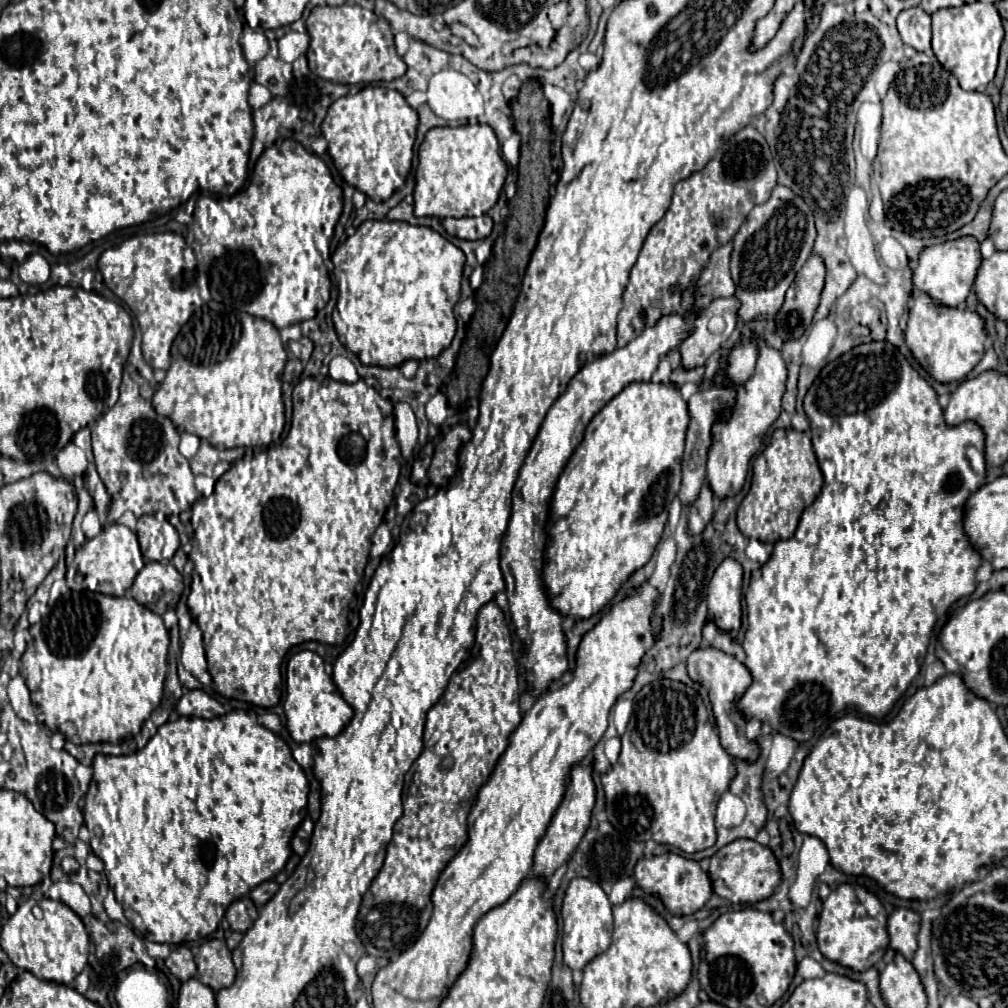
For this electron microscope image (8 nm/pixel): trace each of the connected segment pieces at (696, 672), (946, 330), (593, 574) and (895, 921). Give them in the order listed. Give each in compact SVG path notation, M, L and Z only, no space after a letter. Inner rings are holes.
M706 647L706 649L696 649L690 657L688 657L688 675L702 683L708 689L710 701L712 701L712 711L716 717L716 725L718 725L718 733L720 733L720 741L722 747L736 759L744 759L744 761L756 761L760 755L760 747L756 741L750 741L744 733L746 729L746 717L742 715L742 711L738 709L738 701L740 697L746 693L746 689L752 685L752 675L746 669L744 663L740 663L736 657L726 655L720 649L714 647Z
M920 293L912 299L910 319L904 333L914 357L940 383L964 379L982 359L984 343L988 337L986 323L976 311L938 305L936 299L932 299L928 293Z
M630 383L590 421L584 441L566 465L546 525L548 547L544 581L550 603L564 615L586 619L604 609L620 585L652 557L668 519L670 503L680 489L680 457L684 453L688 405L672 383Z
M896 909L888 917L888 933L890 933L890 947L904 953L908 961L916 953L916 935L920 931L920 915L912 909Z

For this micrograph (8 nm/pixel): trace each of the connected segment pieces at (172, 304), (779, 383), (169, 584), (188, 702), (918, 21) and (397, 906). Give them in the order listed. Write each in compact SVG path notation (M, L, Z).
M173 232L138 235L100 255L104 283L130 307L142 332L142 353L152 369L170 367L170 347L180 327L211 299L208 275L196 275L196 256Z
M764 335L760 337L760 355L756 361L756 371L754 375L740 385L738 395L736 395L736 407L734 413L728 421L718 421L714 425L714 443L708 453L708 485L712 493L720 499L734 497L742 491L742 485L748 475L748 467L756 451L762 447L762 437L766 429L778 419L780 415L780 399L784 393L784 383L786 383L786 365L778 349L766 347Z
M168 561L148 563L130 587L130 595L140 601L140 605L162 615L166 609L176 605L176 599L184 590L182 577Z
M192 689L180 697L180 701L176 703L176 713L188 715L188 717L212 719L212 717L224 715L224 707L214 697L210 697L206 691Z
M922 7L904 9L898 15L898 31L906 45L930 53L930 15Z
M490 601L478 611L476 643L472 647L472 657L466 663L462 663L456 669L456 673L452 673L444 695L428 711L424 727L424 751L412 763L404 779L404 815L394 823L394 835L386 849L384 865L362 897L362 905L356 919L356 931L368 955L392 959L394 955L400 955L404 949L412 947L420 933L426 929L428 919L432 915L432 889L444 867L468 841L466 817L476 801L474 789L480 789L486 783L500 755L506 751L512 731L522 719L518 699L520 681L516 653L512 649L512 631L504 611L498 607L496 601Z

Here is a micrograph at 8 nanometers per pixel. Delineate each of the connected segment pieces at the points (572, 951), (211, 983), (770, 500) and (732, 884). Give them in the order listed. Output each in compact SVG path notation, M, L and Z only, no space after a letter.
M584 877L572 879L564 895L562 919L564 919L564 929L562 929L564 963L570 969L584 969L586 963L590 963L596 955L608 949L612 935L612 903L608 901L608 895L602 891L598 883Z
M206 939L198 953L196 953L196 965L200 973L200 981L208 985L214 993L220 989L226 989L236 979L236 967L232 963L232 955L226 947L226 941L220 939Z
M776 429L766 449L752 463L752 473L750 491L738 507L740 531L762 543L790 539L798 527L802 511L812 505L824 483L810 437L794 429Z
M736 839L724 845L712 859L708 867L714 893L732 903L758 903L768 899L782 881L782 871L778 859L770 847L764 847L752 839Z

